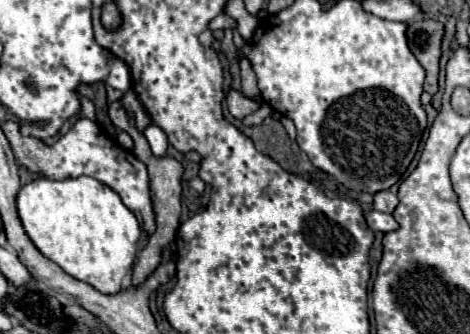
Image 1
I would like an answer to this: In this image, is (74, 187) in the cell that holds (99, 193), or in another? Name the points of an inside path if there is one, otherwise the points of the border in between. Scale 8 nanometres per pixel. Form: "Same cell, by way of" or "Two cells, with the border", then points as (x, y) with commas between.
Same cell, by way of (100, 196), (88, 192)

